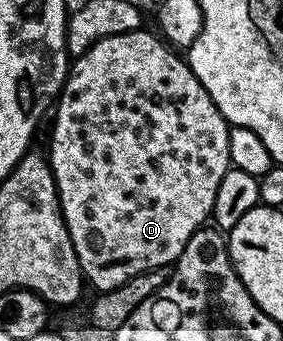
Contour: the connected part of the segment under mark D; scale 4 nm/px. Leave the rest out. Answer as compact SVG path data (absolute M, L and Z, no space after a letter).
M146 28L133 30L131 33L113 34L111 37L101 38L91 49L85 51L79 57L74 58L73 64L70 66L67 79L63 83L63 90L59 92L57 104L53 109L53 117L55 113L55 126L51 129L51 153L49 152L49 160L51 162L51 170L55 176L55 186L59 192L59 207L63 211L63 221L67 225L69 231L69 239L73 243L73 251L79 260L79 266L83 269L84 278L88 282L91 281L96 285L96 290L112 289L121 283L125 283L129 279L133 279L137 275L141 275L150 269L162 269L164 267L174 266L179 260L181 251L185 251L185 243L189 243L191 236L198 229L204 228L205 222L211 217L211 208L213 207L213 199L217 199L217 187L221 187L221 179L225 179L228 169L231 168L231 160L229 159L229 128L226 119L221 115L221 111L217 111L217 107L213 103L213 99L209 99L209 91L205 91L205 87L201 87L201 83L197 79L197 75L193 75L193 71L187 66L186 60L174 48L168 47L154 32L146 33Z

